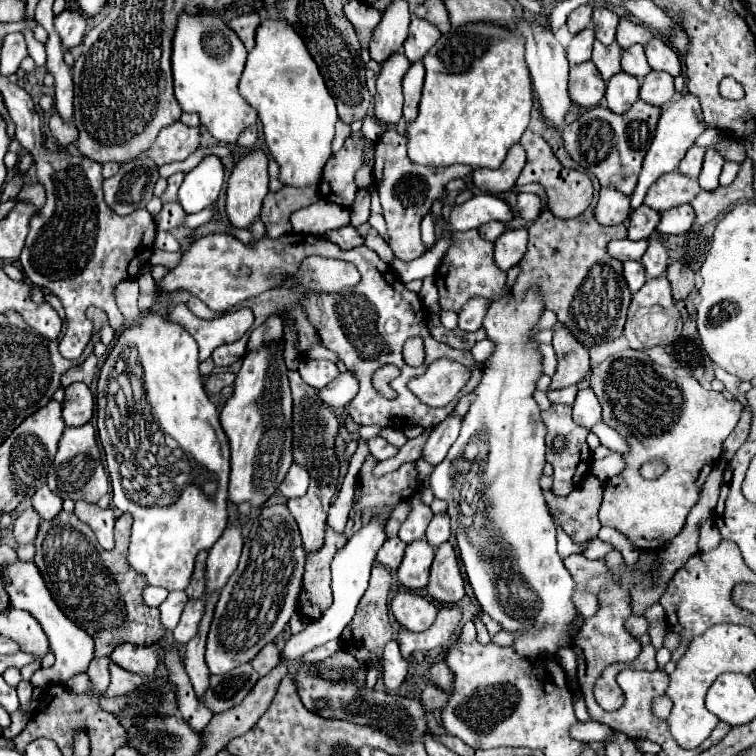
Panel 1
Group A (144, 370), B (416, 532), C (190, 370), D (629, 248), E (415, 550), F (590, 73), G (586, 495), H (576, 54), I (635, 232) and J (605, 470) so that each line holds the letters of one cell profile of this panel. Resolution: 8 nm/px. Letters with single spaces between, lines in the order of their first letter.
A C
B
D
E
F
G
H
I
J

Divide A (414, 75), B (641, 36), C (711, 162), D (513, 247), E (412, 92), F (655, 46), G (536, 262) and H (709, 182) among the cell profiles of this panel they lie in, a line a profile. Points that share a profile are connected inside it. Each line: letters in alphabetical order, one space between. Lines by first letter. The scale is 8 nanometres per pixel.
A E
B
C H
D
F
G

